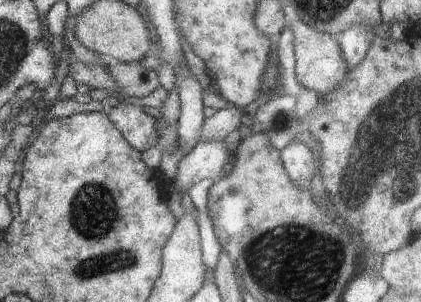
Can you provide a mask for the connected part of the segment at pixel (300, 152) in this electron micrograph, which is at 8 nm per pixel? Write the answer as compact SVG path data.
M297 140L281 151L282 166L290 178L302 188L313 181L318 160L314 152L305 143Z

